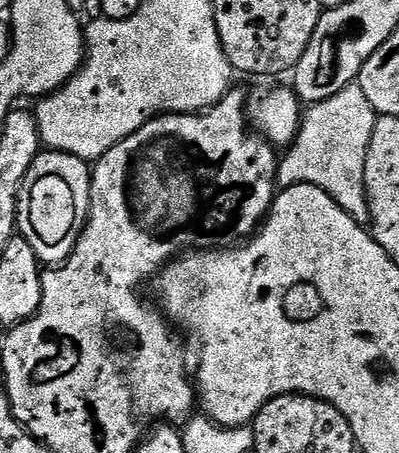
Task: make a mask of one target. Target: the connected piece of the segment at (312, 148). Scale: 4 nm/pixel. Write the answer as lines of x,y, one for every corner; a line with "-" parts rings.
359,83
347,85
338,91
338,95
330,95
330,99
307,106
300,118
300,130
296,132
295,141
287,146
285,153
288,154
279,158
277,186
280,189
288,189
292,185
318,187
357,223
367,226
370,218
366,195
366,155
370,151
370,139
377,120
378,114
374,107
370,107
370,99
366,99

